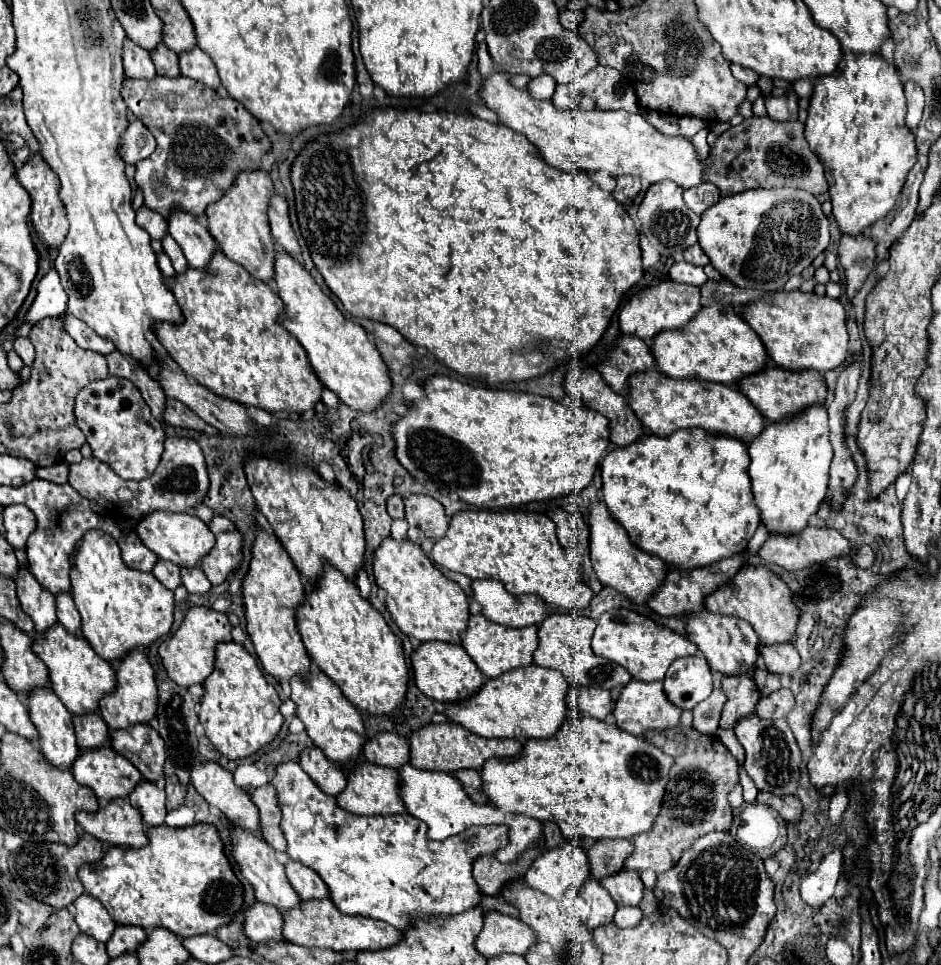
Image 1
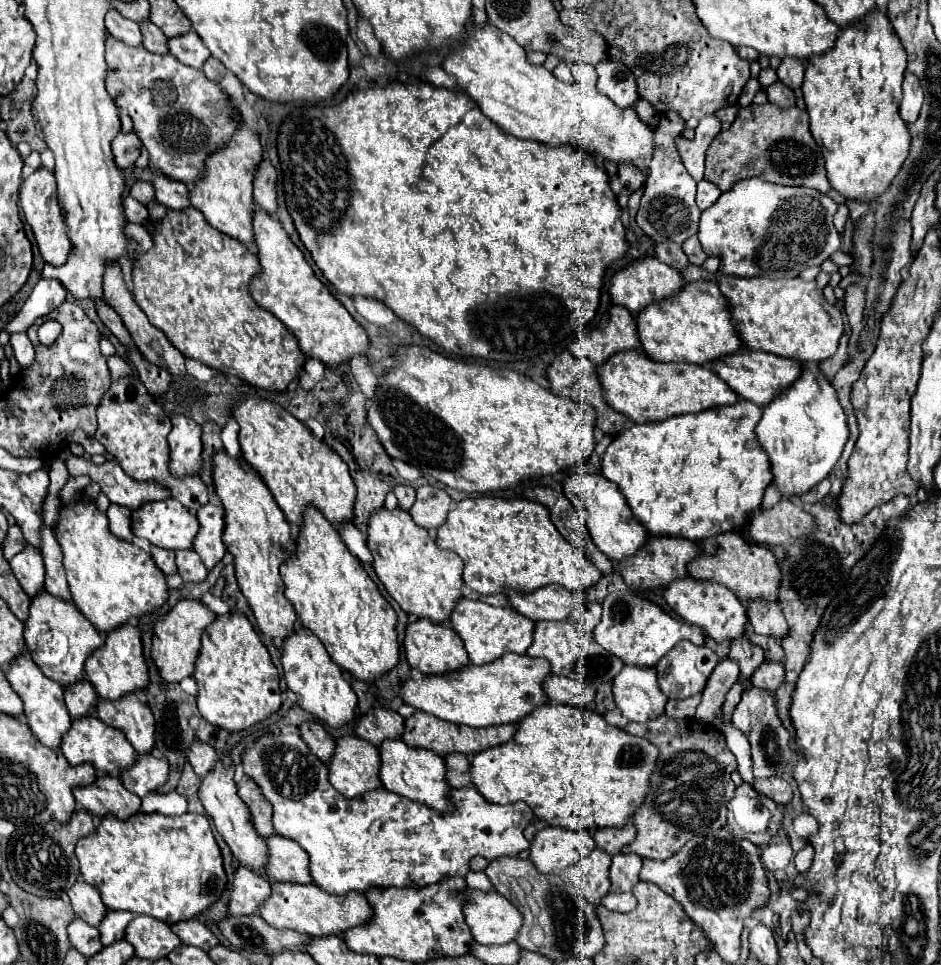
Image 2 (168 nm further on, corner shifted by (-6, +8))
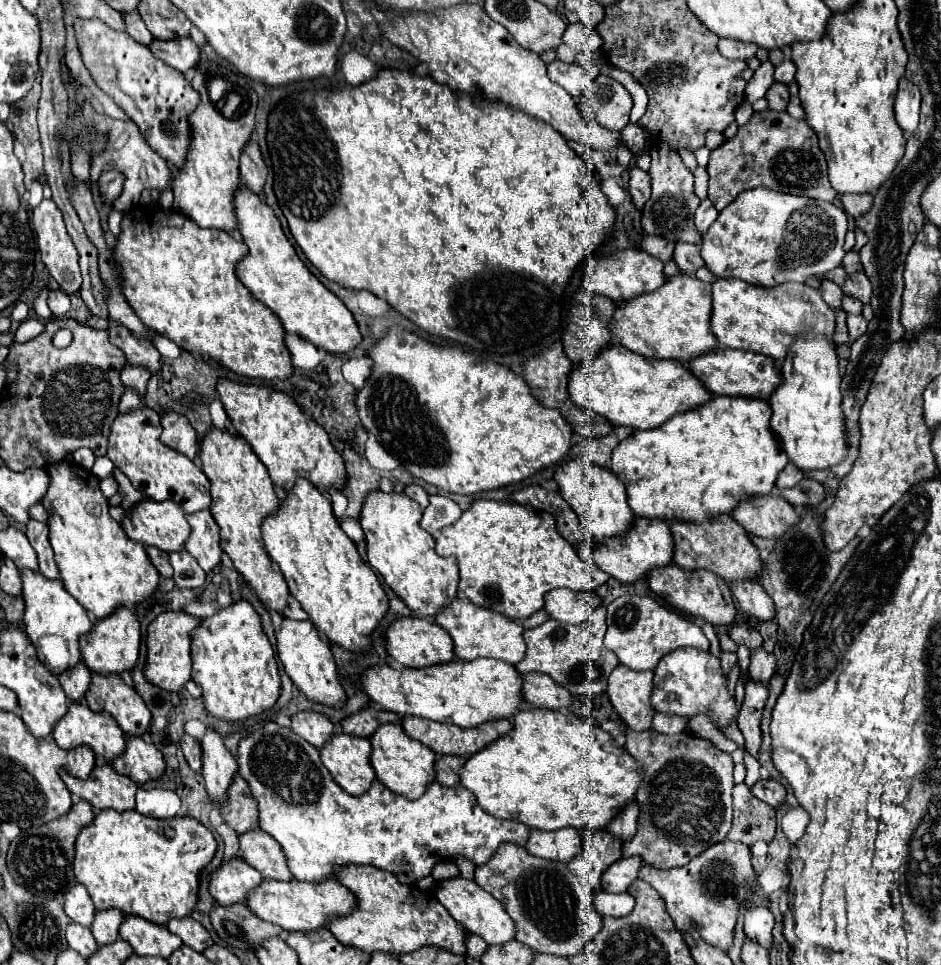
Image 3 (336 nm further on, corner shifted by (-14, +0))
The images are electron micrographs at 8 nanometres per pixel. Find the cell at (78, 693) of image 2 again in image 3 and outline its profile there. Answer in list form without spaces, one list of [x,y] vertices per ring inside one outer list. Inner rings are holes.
[[[80,662],[72,672],[64,672],[64,676],[58,676],[60,686],[64,688],[70,702],[80,702],[90,686],[90,670],[84,662]]]

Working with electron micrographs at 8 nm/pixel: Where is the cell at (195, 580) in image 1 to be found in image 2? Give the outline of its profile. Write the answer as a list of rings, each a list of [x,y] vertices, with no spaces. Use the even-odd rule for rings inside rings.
[[[194,550],[176,552],[176,564],[178,564],[178,574],[186,582],[202,582],[208,576],[208,570],[204,568],[200,556]]]

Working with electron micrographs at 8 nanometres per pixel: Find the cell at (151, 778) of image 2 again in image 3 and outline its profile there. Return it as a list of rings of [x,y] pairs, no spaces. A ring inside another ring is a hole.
[[[126,736],[124,752],[112,760],[116,772],[128,776],[136,784],[144,784],[162,776],[166,762],[152,742],[140,736]]]

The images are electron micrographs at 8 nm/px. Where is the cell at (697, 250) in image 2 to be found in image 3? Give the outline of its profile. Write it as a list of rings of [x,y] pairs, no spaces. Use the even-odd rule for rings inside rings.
[[[678,242],[674,248],[674,262],[678,264],[682,274],[694,276],[696,270],[704,266],[704,260],[700,258],[700,246]]]

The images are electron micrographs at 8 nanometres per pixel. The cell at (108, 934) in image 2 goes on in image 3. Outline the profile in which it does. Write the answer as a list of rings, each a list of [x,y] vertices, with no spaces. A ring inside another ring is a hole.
[[[110,908],[108,912],[100,910],[96,912],[94,916],[94,924],[92,924],[92,934],[98,942],[98,946],[104,946],[104,944],[112,944],[112,940],[118,940],[118,928],[124,920],[124,914],[116,908]]]

